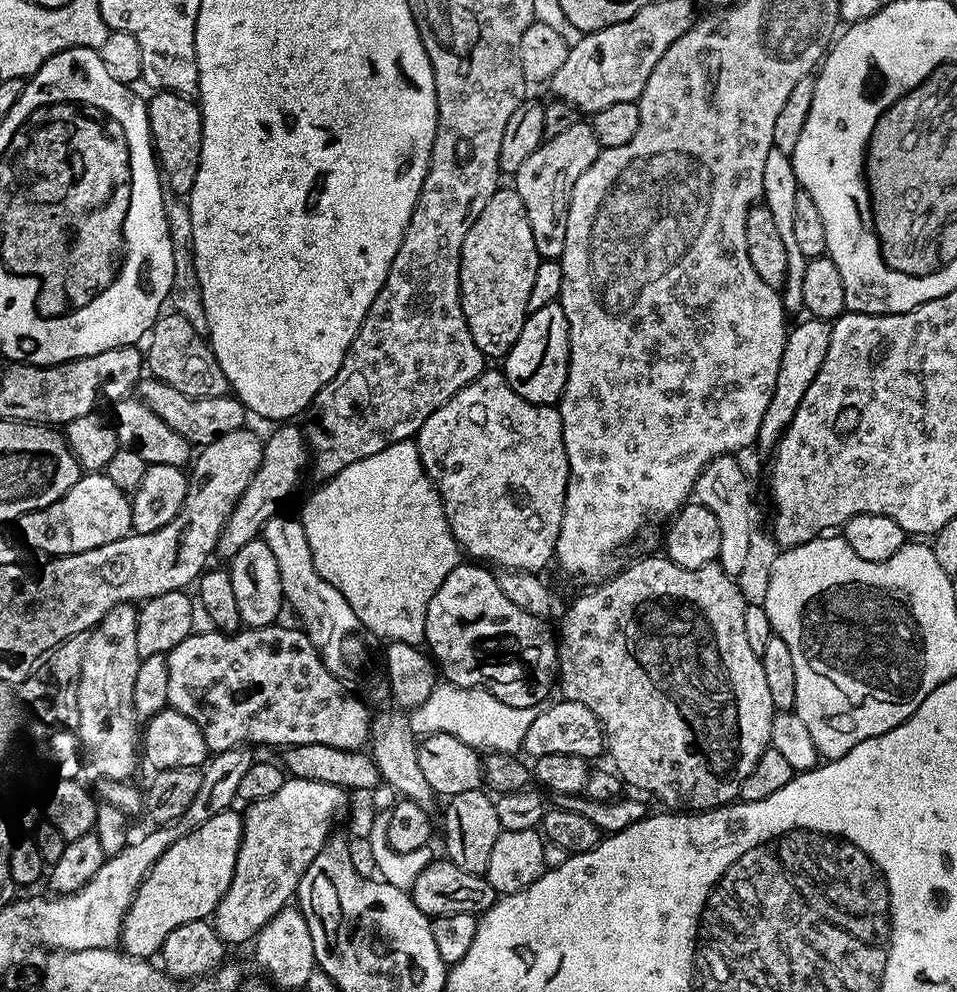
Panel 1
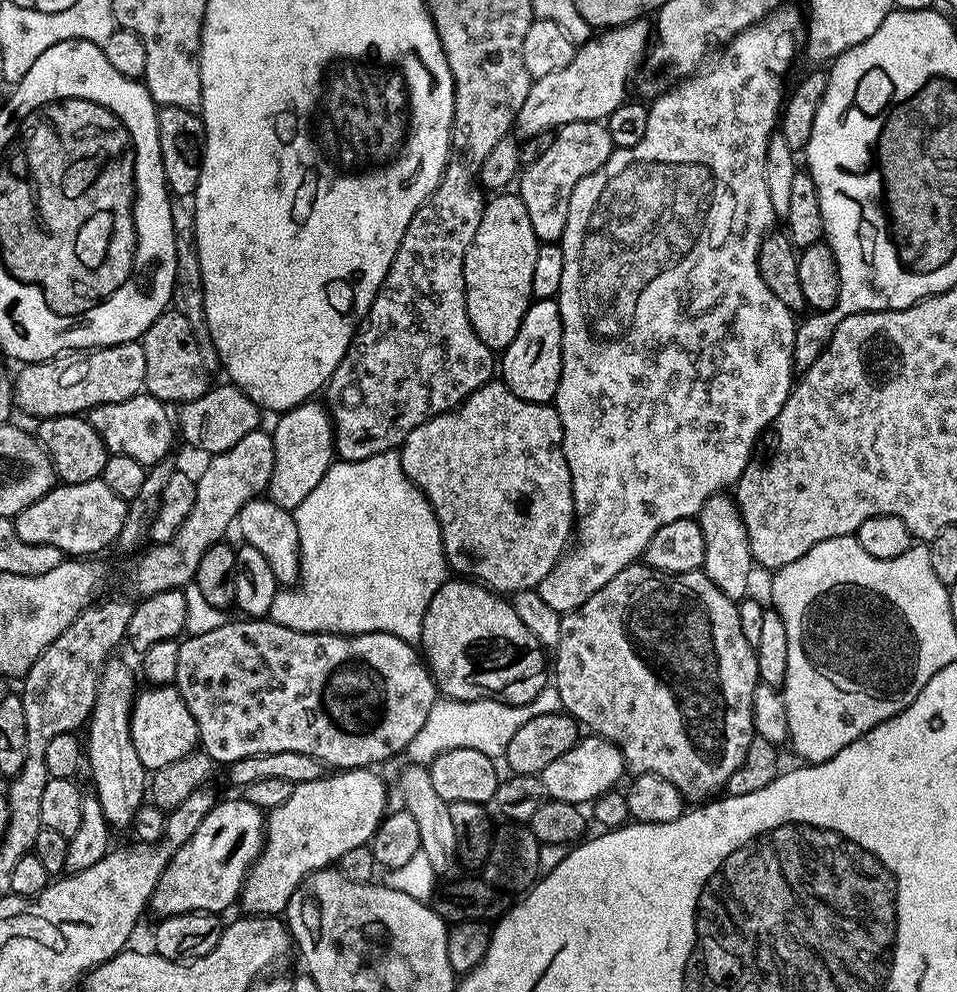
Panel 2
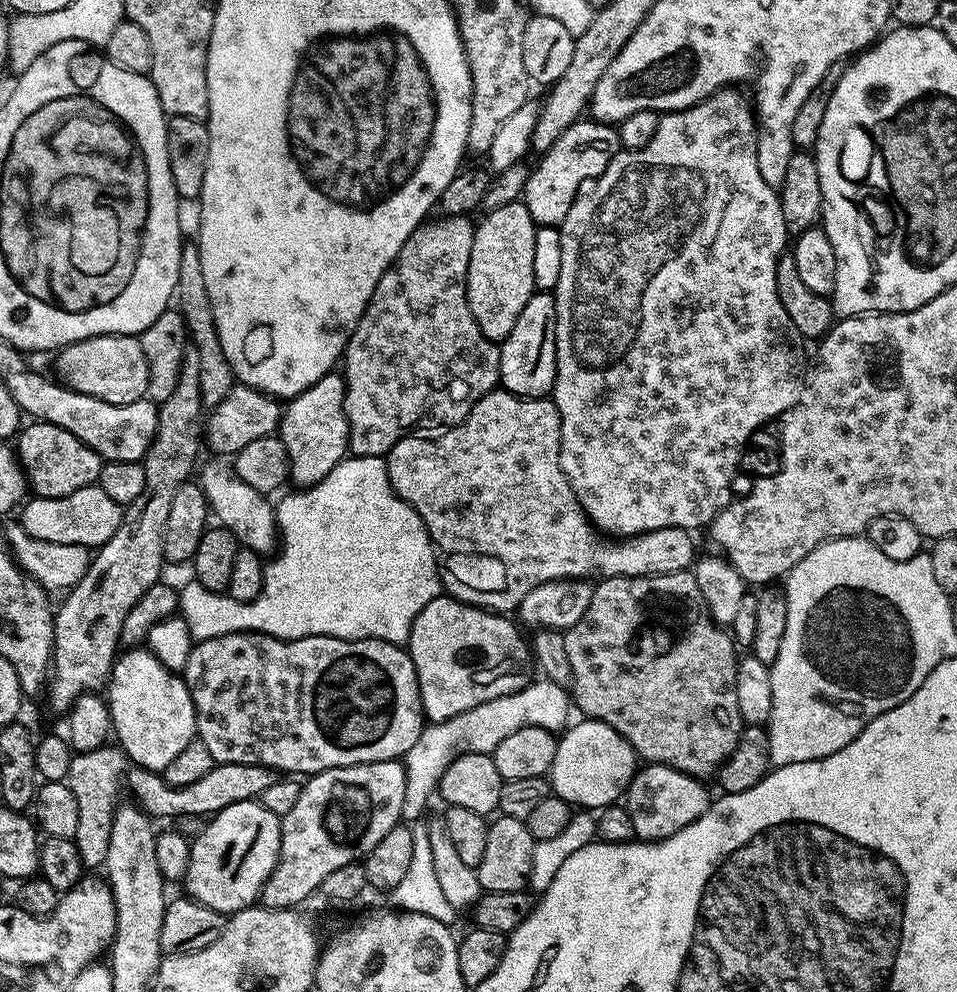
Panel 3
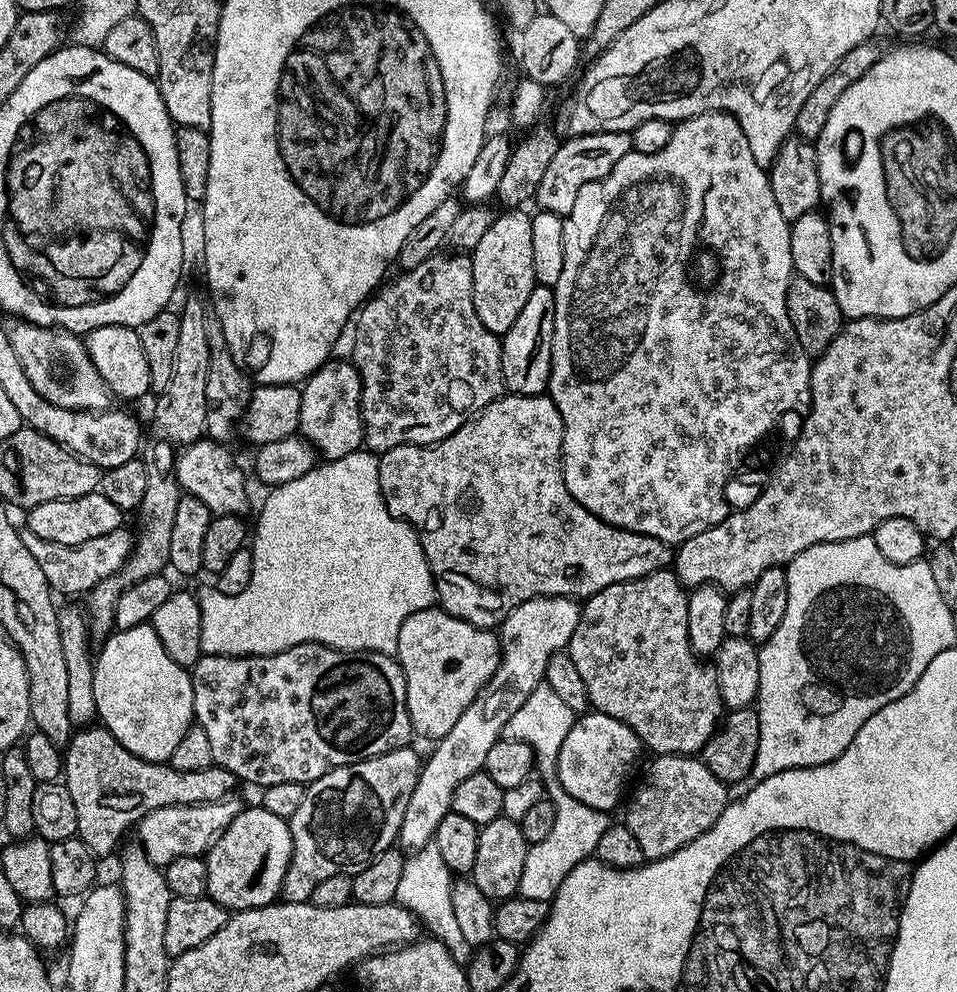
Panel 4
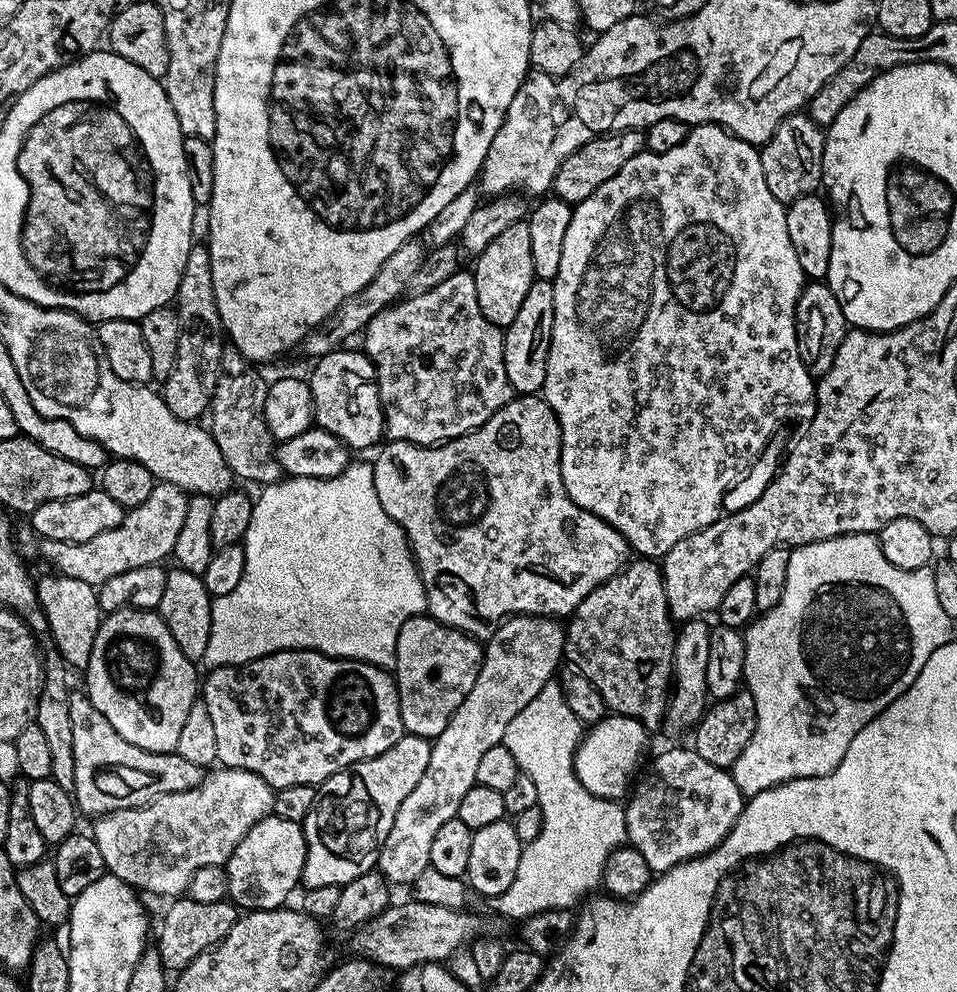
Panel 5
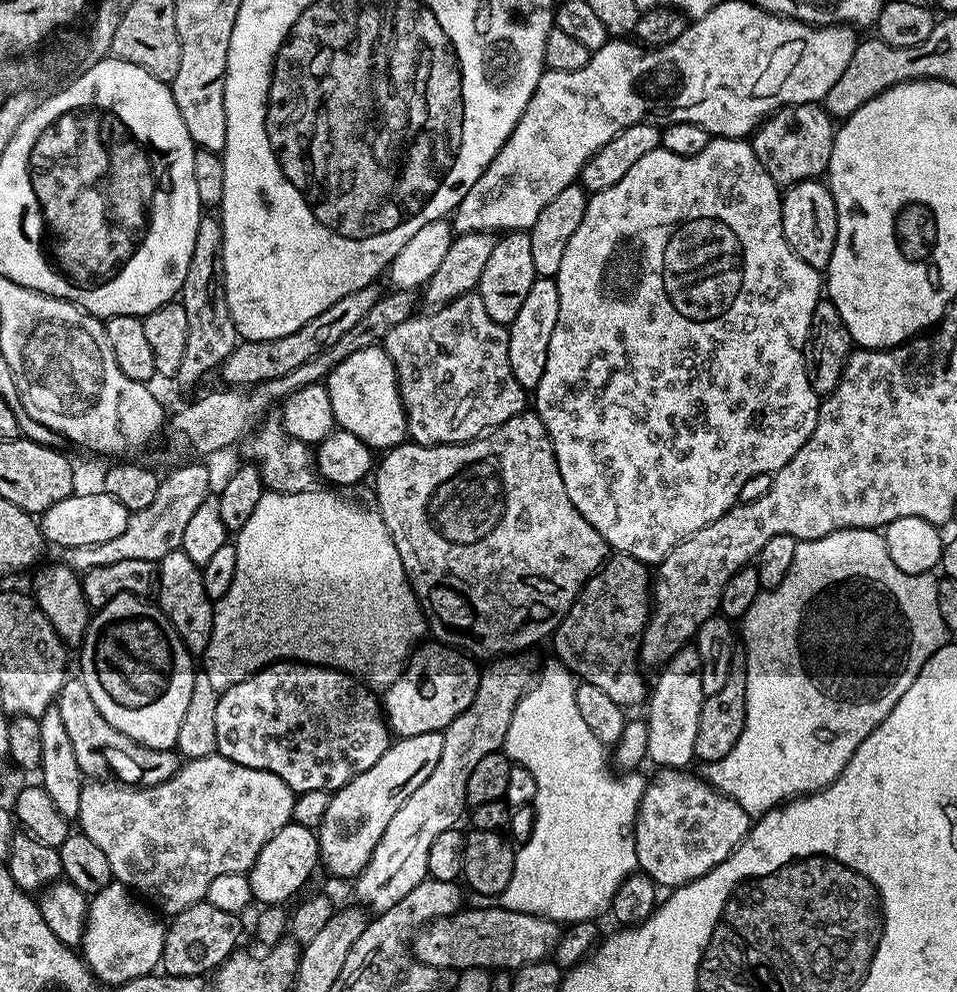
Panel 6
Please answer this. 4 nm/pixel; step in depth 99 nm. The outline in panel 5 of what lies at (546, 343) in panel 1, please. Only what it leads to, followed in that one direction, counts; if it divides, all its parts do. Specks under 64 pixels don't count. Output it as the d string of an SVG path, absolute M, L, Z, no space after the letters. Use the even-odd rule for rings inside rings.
M533 280L518 315L504 332L506 378L516 394L536 394L544 387L546 362L550 350L550 334L554 326L554 290L550 280Z

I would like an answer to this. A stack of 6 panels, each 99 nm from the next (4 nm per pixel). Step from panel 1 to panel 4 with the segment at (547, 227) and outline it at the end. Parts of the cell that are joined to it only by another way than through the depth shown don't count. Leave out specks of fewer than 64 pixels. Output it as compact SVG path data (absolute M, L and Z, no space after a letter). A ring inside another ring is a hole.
M585 132L583 136L569 135L567 139L561 143L558 154L554 154L550 166L546 166L546 174L542 177L535 198L539 211L562 217L574 210L574 202L582 186L610 174L610 170L622 162L624 155L632 151L632 137L627 132Z

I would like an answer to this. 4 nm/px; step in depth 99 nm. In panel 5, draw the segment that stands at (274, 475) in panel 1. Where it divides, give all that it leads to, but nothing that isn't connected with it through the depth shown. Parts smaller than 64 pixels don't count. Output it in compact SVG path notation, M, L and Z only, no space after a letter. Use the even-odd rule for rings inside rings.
M348 346L341 347L315 361L316 369L308 380L312 391L314 424L334 434L334 438L338 438L349 450L375 449L386 436L384 411L376 385L376 367L363 351L351 352L350 349Z

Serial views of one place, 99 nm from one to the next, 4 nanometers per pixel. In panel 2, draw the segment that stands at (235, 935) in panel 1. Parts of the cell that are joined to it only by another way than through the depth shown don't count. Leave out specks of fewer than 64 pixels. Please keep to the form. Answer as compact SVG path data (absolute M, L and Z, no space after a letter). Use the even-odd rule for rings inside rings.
M349 768L293 787L290 798L266 816L264 849L244 878L239 903L253 916L279 917L294 890L311 872L335 865L350 850L368 844L389 811L388 788L372 768Z

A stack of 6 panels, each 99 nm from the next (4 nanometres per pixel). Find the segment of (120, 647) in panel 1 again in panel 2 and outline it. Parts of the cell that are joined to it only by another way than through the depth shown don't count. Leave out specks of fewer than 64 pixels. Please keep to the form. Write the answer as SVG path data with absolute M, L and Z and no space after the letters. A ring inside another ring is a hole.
M117 658L109 659L104 669L100 671L100 685L96 701L92 707L92 715L86 726L88 740L86 736L86 768L92 771L92 782L96 786L94 795L102 806L102 814L106 822L113 829L124 828L133 823L138 814L138 810L146 803L146 789L150 784L150 776L138 759L138 750L134 750L132 741L132 702L138 695L136 680L132 677L132 672Z

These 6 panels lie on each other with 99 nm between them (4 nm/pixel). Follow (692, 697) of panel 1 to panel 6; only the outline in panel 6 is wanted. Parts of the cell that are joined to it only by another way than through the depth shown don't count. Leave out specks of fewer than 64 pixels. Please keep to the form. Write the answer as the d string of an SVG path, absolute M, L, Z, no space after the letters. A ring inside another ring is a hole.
M619 554L609 555L602 567L584 584L584 588L576 595L570 610L562 618L562 622L552 633L550 645L555 659L572 671L572 675L590 686L598 686L609 698L614 698L621 706L645 703L650 688L644 685L645 673L638 659L640 640L644 636L644 628L648 624L652 594L650 591L650 568L640 560Z

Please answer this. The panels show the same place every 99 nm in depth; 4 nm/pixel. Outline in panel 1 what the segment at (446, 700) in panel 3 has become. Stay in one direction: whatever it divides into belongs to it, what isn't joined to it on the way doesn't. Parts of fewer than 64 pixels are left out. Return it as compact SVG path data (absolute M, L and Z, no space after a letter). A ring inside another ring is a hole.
M461 562L450 570L450 574L446 574L446 582L438 586L438 594L430 598L423 643L438 665L439 675L447 683L466 688L484 687L506 706L535 708L549 699L548 691L551 688L553 691L558 676L558 640L553 629L552 632L548 629L548 623L547 619L522 610L522 606L514 606L514 602L502 594L502 586L498 586L495 575L487 567L476 562Z

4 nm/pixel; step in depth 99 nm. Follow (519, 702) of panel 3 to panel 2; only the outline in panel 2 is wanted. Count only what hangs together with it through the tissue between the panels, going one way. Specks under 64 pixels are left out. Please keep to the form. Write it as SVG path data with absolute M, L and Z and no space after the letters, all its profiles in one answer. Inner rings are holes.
M545 686L529 704L503 704L501 700L480 700L480 708L448 708L443 702L438 702L426 714L426 722L422 722L422 730L414 734L408 743L406 756L413 765L427 766L438 754L446 750L469 748L482 750L482 754L495 757L498 752L496 740L507 742L514 730L522 724L530 722L538 714L554 714L561 711L558 690L555 686Z

